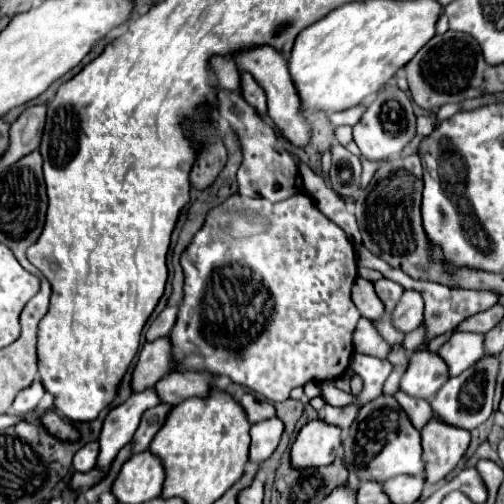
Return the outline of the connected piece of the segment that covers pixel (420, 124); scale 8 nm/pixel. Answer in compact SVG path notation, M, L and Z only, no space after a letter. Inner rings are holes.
M435 112L431 116L421 116L417 118L417 134L427 136L435 128Z

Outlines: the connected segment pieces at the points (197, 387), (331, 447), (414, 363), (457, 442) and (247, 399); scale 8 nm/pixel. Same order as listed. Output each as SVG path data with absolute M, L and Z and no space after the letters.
M171 372L163 376L157 384L157 396L161 402L169 406L177 406L179 402L191 396L207 396L211 380L201 372Z
M323 418L309 420L291 448L291 462L295 468L331 464L341 448L341 428Z
M425 348L411 354L409 368L401 378L399 388L409 396L431 402L447 380L449 380L447 362L437 352Z
M433 416L421 430L425 450L425 478L429 484L445 478L465 454L471 434L465 428L457 428L437 420Z
M251 392L245 394L239 402L241 402L241 406L245 408L245 412L247 412L247 416L249 416L249 422L253 422L253 424L255 424L255 422L269 420L269 418L275 416L275 406L273 406L271 402L267 402L267 400L251 394Z

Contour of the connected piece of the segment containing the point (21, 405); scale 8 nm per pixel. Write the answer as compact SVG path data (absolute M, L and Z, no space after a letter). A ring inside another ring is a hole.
M35 380L33 384L29 384L27 388L23 388L23 390L17 394L17 398L15 398L15 402L13 402L13 408L11 408L13 414L25 414L25 412L35 410L37 404L41 402L43 394L45 394L45 388L43 388L41 380Z

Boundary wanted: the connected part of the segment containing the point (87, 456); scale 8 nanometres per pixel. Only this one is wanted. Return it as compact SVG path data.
M87 442L83 448L77 450L77 454L73 458L73 468L77 472L89 472L97 462L97 454L99 454L99 444Z

